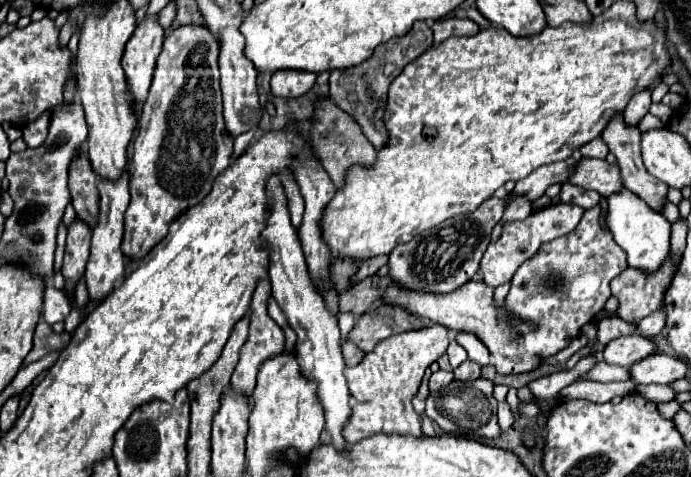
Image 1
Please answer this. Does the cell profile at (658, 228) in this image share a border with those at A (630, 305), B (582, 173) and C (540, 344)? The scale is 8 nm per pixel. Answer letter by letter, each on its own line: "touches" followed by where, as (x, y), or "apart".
A: touches (648, 271)
B: touches (613, 192)
C: touches (619, 246)

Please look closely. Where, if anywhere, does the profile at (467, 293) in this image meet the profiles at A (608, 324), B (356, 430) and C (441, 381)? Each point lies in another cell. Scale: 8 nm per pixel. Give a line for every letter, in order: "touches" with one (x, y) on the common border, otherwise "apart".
A: apart
B: touches (441, 325)
C: apart

